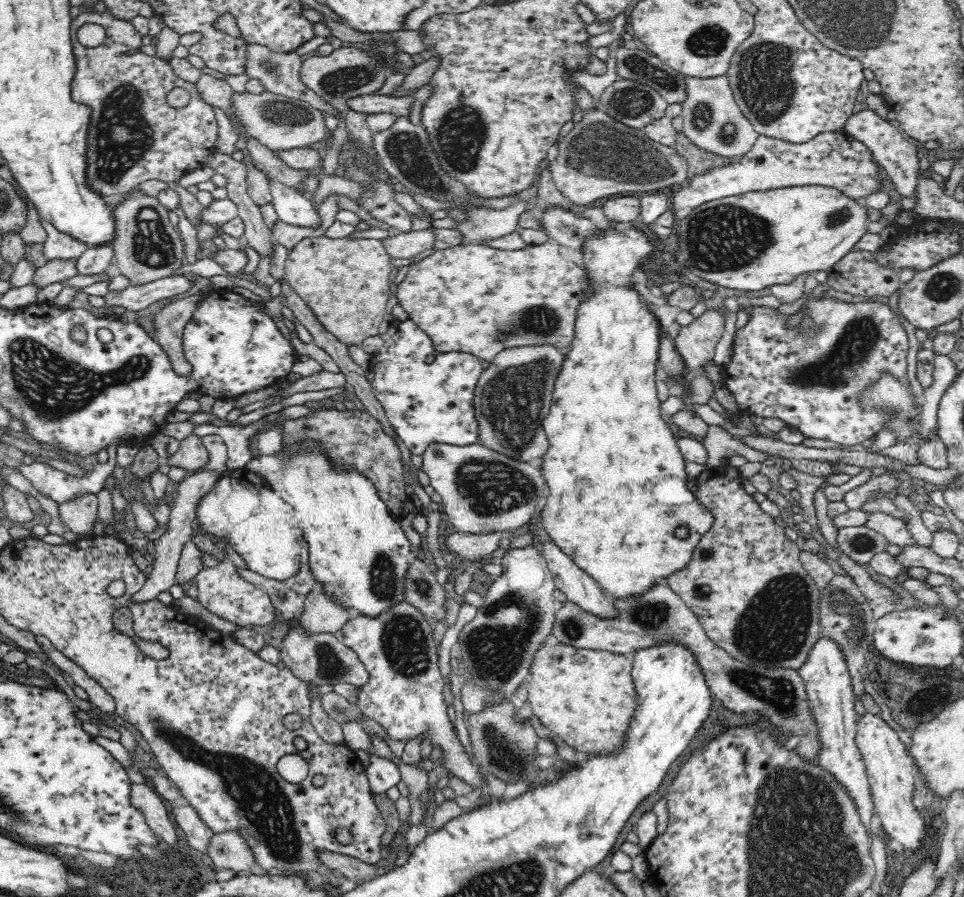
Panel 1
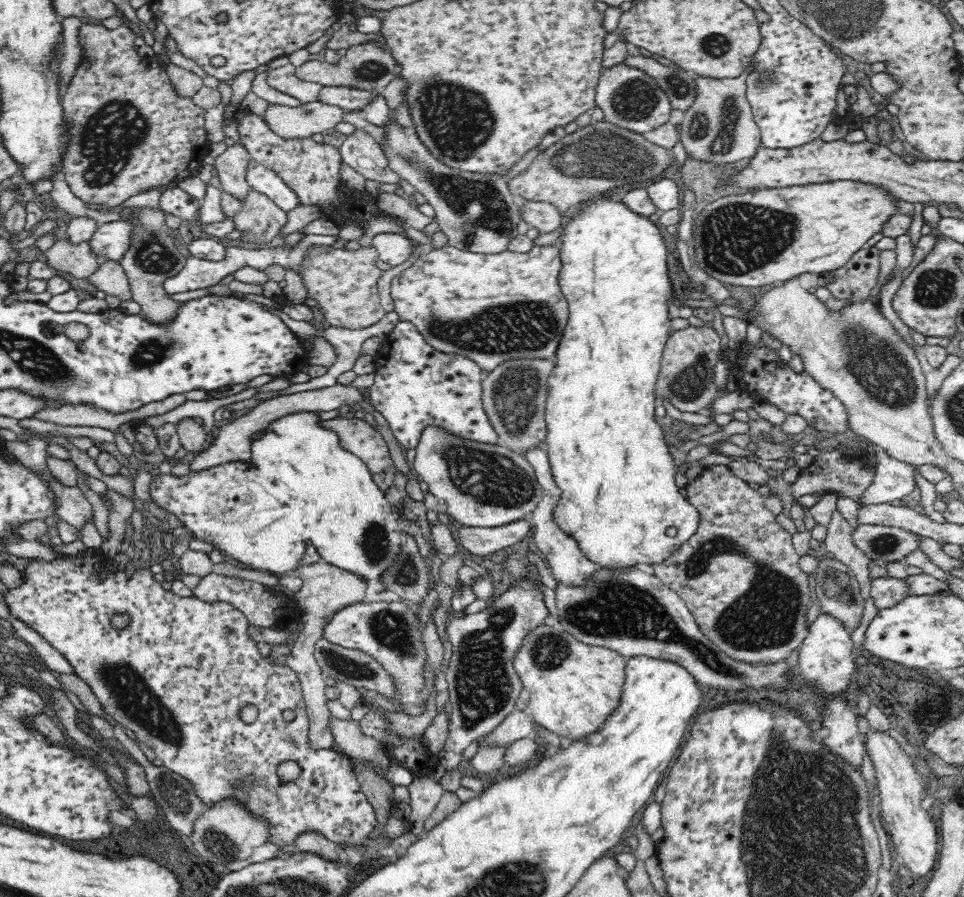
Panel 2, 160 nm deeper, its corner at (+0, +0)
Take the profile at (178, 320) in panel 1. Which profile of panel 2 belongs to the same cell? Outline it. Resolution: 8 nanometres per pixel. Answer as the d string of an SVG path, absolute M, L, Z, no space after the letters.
M134 207L132 214L136 221L136 230L132 233L128 252L119 260L119 263L130 281L133 300L141 306L140 314L154 324L164 324L174 317L180 304L179 301L166 298L164 282L167 278L176 276L184 268L187 258L176 247L170 235L171 229L164 221L165 213L160 208Z

